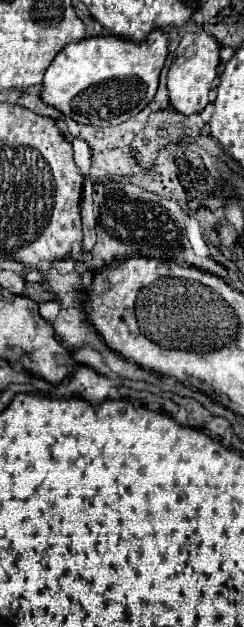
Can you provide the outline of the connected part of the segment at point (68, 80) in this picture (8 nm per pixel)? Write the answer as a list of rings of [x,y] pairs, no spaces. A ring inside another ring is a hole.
[[[153,31],[149,37],[141,43],[133,43],[127,39],[119,39],[115,35],[111,37],[83,37],[81,41],[65,45],[51,65],[45,71],[43,83],[41,83],[41,99],[61,111],[65,117],[71,117],[77,123],[93,125],[93,127],[109,127],[119,125],[133,115],[137,115],[141,109],[147,107],[147,103],[153,99],[157,85],[159,85],[159,73],[163,69],[163,63],[167,59],[167,33]]]

